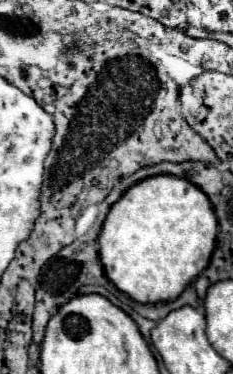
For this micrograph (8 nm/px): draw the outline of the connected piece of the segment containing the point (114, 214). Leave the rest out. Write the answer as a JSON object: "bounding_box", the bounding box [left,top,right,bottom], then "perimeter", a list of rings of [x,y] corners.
{"bounding_box":[99,176,217,304],"perimeter":[[[155,176],[131,186],[119,202],[115,202],[105,218],[103,230],[99,234],[99,258],[105,268],[107,278],[127,296],[141,304],[157,304],[175,300],[189,284],[199,276],[211,258],[217,236],[217,218],[211,210],[211,202],[203,190],[185,178],[175,176]]]}

